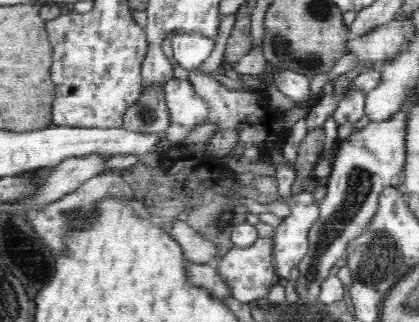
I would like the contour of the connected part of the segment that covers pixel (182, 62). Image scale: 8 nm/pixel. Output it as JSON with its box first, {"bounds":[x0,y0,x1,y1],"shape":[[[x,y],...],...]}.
{"bounds":[171,32,213,71],"shape":[[[182,32],[175,33],[171,38],[173,55],[179,67],[188,71],[197,68],[203,64],[213,50],[213,39],[201,33]]]}

